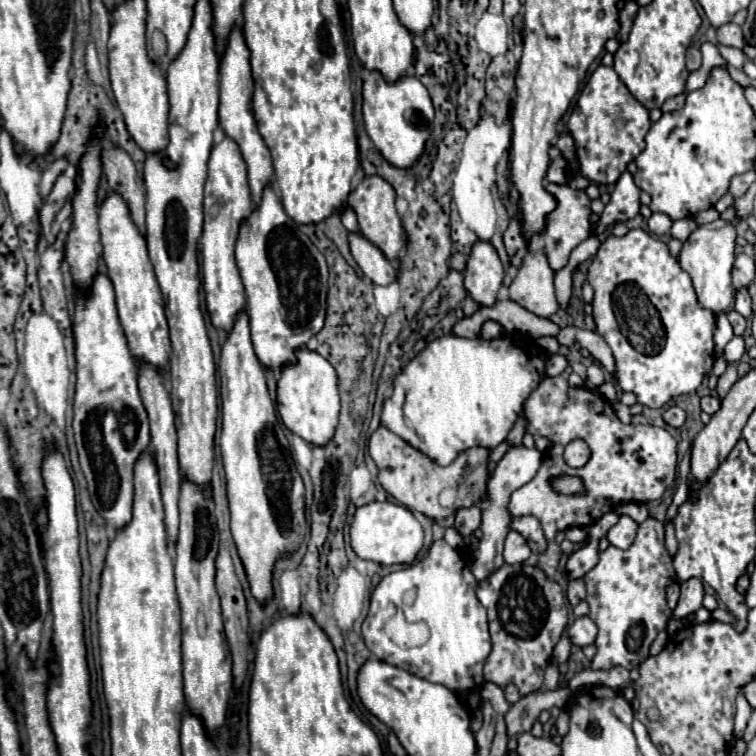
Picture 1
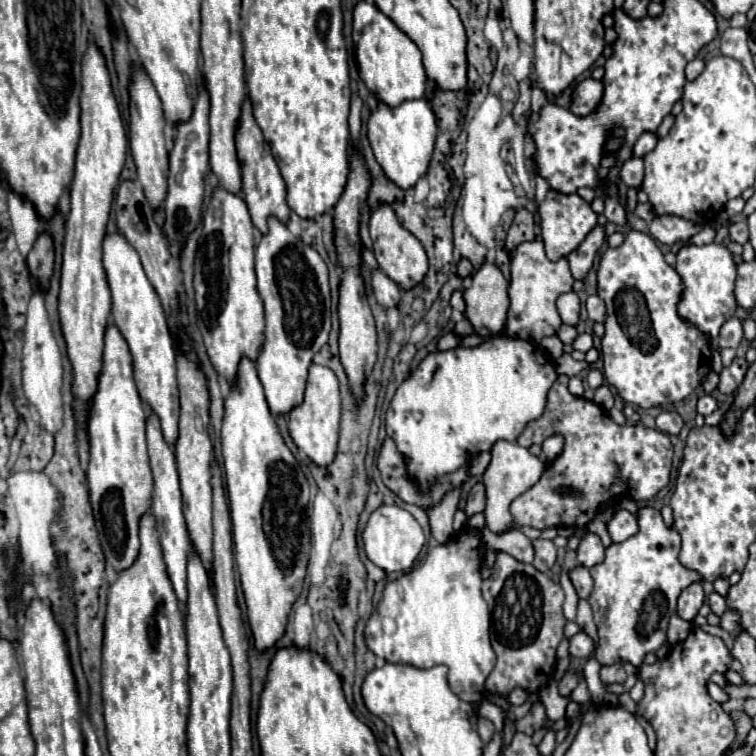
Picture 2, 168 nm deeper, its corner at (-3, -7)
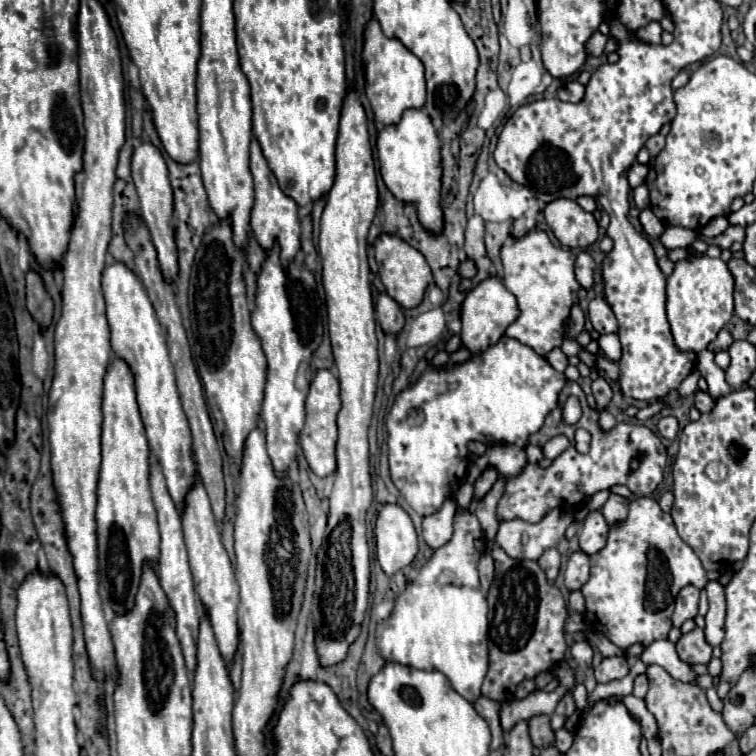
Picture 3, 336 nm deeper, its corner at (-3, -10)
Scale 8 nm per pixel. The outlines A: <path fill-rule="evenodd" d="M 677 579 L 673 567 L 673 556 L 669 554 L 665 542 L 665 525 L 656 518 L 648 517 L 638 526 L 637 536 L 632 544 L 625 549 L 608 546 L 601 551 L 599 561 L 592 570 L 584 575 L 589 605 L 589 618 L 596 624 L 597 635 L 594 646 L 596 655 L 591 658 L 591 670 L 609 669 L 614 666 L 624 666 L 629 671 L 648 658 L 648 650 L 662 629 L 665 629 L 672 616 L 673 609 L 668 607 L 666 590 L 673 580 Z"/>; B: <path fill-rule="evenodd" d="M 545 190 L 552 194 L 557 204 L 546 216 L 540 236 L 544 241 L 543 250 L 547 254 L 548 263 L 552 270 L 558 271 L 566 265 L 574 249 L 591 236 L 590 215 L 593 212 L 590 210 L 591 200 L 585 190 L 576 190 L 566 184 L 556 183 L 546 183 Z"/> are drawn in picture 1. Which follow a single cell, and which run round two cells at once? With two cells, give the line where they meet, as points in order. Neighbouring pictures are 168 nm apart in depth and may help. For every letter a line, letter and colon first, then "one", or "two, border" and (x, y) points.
A: one
B: one

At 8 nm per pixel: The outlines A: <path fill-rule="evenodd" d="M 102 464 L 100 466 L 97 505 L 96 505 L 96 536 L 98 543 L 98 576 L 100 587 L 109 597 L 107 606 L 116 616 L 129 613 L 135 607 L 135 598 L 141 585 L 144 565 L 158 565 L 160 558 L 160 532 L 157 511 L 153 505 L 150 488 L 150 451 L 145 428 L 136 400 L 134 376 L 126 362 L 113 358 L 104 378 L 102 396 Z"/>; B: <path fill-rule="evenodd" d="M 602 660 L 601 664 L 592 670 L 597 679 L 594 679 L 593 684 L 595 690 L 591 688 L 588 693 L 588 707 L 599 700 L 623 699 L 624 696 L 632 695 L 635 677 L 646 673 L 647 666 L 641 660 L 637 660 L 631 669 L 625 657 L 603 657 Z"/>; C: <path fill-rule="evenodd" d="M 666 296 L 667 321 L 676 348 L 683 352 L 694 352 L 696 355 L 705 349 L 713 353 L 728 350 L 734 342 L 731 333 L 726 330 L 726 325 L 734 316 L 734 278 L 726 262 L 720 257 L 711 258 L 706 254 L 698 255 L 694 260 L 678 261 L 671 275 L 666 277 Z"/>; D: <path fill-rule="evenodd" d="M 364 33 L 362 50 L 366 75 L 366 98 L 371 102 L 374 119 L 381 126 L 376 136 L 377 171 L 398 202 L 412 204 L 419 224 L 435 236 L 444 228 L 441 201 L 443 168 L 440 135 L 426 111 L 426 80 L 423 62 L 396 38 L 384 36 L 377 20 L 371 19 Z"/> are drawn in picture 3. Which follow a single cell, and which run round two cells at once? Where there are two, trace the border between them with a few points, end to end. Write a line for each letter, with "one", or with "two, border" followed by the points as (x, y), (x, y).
A: one
B: two, border (630, 669), (623, 677), (595, 683)
C: two, border (725, 327), (717, 333), (706, 346), (706, 349)
D: two, border (423, 109), (408, 108), (395, 123), (381, 126)

